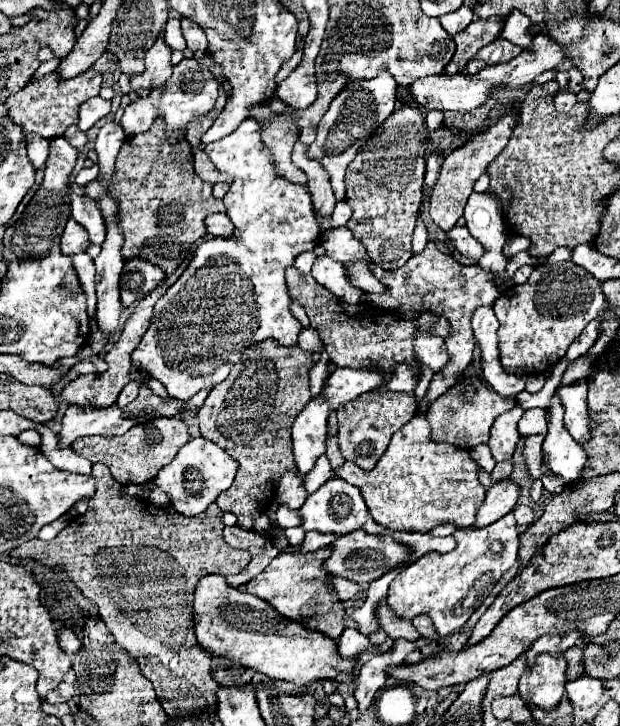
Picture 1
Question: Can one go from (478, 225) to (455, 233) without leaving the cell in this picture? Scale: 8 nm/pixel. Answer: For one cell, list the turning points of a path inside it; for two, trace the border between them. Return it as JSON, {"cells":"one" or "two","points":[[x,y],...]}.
{"cells":"two","points":[[466,226],[471,235],[486,249],[485,256],[478,263]]}

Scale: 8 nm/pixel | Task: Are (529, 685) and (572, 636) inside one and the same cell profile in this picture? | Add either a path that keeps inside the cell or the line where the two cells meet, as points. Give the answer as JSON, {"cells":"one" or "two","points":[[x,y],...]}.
{"cells":"two","points":[[527,668],[534,667],[537,657],[540,657],[541,655],[547,654],[551,657],[556,658],[563,656]]}

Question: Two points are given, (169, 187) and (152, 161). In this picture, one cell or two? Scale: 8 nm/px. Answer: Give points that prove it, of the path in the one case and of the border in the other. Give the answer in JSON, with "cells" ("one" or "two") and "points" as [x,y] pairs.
{"cells":"one","points":[[159,176]]}

